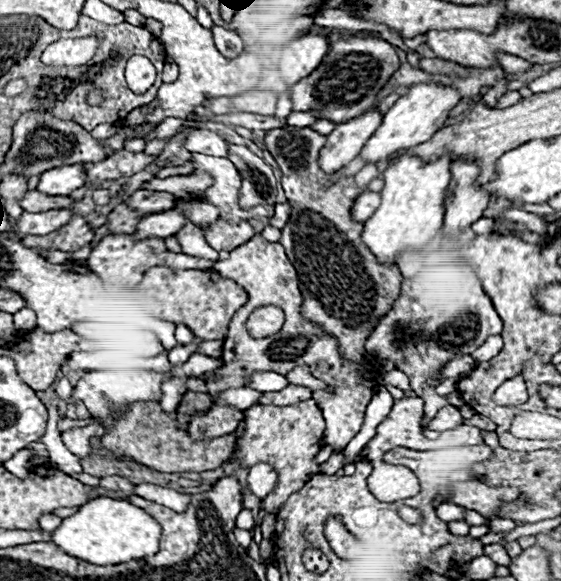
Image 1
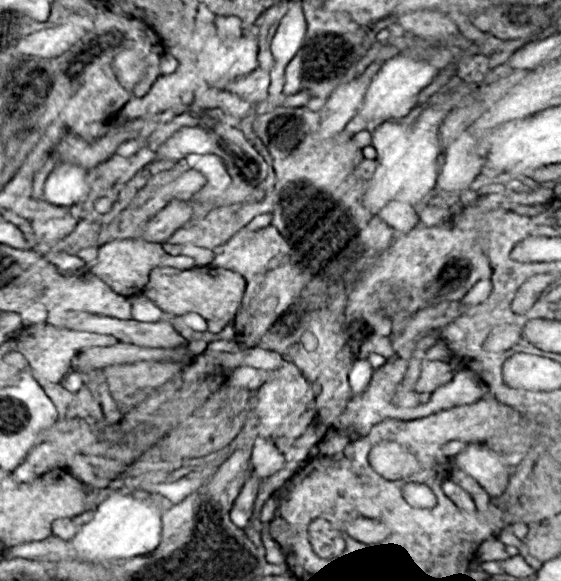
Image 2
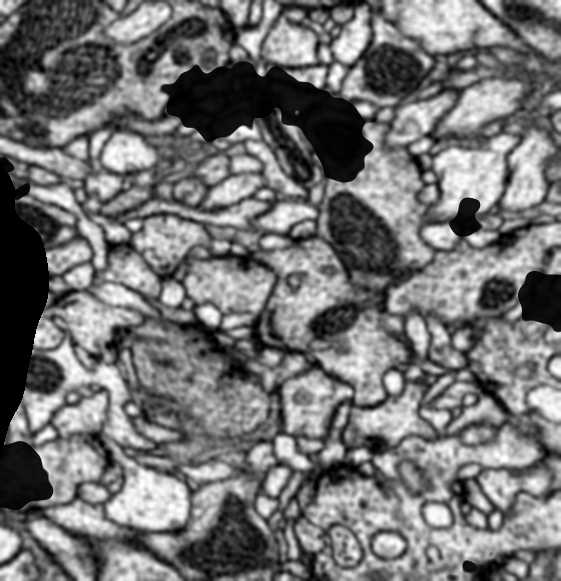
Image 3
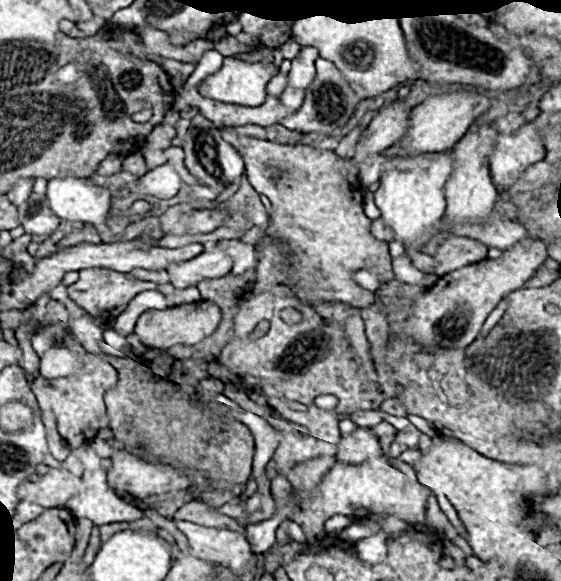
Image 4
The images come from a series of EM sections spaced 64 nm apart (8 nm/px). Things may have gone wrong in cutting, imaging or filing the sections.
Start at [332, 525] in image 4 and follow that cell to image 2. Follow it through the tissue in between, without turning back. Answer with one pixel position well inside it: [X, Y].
[341, 440]

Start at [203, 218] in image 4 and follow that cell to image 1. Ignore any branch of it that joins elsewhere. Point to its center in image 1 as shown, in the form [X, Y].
[160, 225]

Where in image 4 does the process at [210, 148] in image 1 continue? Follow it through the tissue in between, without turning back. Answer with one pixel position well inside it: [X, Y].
[164, 183]

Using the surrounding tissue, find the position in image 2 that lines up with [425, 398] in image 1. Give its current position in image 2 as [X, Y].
[407, 357]

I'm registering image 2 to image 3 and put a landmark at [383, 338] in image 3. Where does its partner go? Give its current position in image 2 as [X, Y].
[344, 328]

